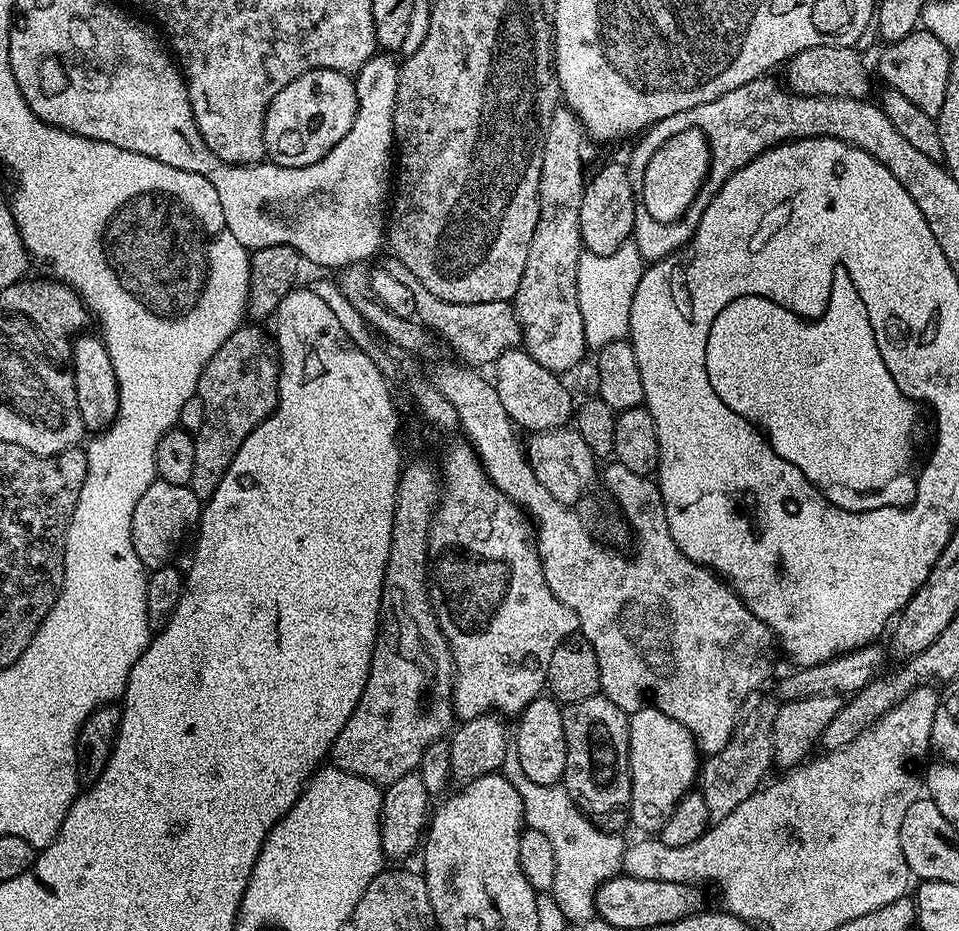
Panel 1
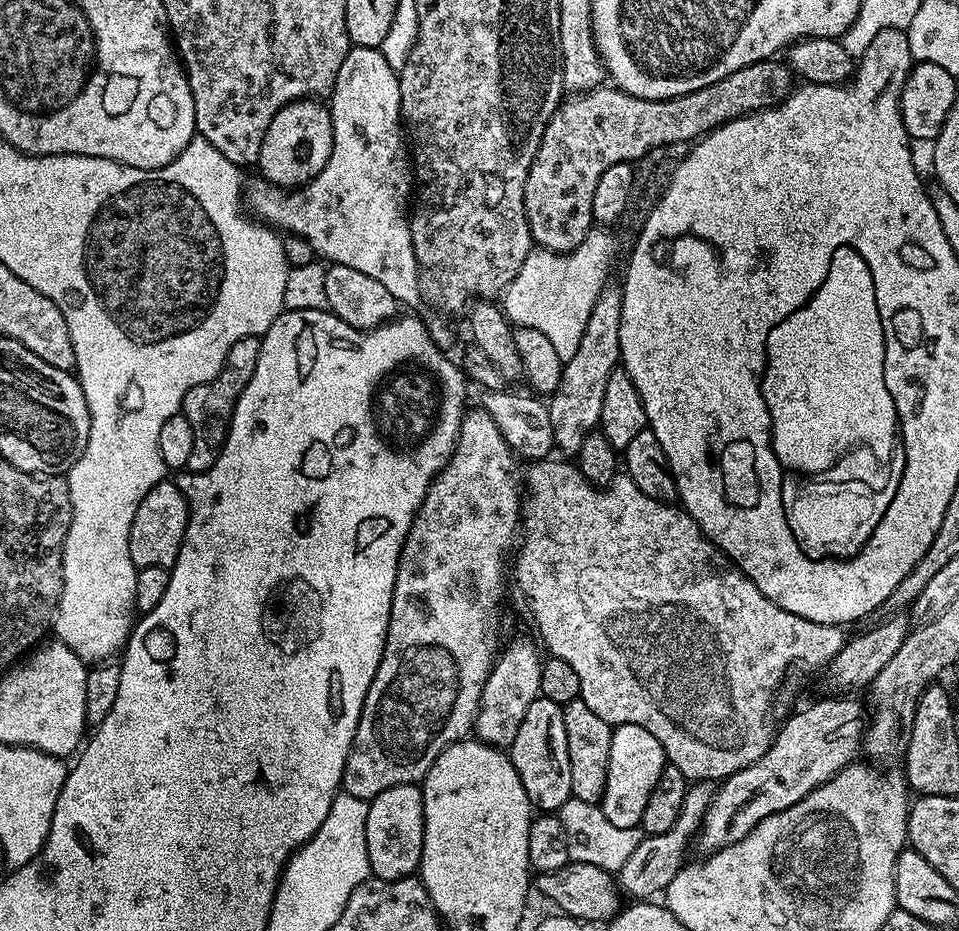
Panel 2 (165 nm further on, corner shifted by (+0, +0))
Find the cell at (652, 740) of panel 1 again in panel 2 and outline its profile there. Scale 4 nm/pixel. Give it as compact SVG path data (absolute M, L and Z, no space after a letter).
M617 724L613 727L602 801L604 813L610 823L619 828L634 828L639 825L642 810L646 810L646 798L650 798L650 790L654 788L654 782L658 782L665 763L662 742L658 742L658 738L650 734L650 730L637 724Z

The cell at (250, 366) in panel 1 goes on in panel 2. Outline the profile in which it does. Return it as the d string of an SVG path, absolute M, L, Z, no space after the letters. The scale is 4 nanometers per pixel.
M259 336L238 338L238 342L234 342L234 346L230 346L228 359L225 360L221 372L210 382L202 382L191 388L186 394L182 405L182 414L194 430L194 447L190 449L187 471L205 472L210 466L214 466L224 445L224 440L228 436L228 424L232 420L234 406L238 402L242 390L246 390L246 382L250 382L250 378L254 374L254 366L258 362L260 353L260 341L261 337Z

